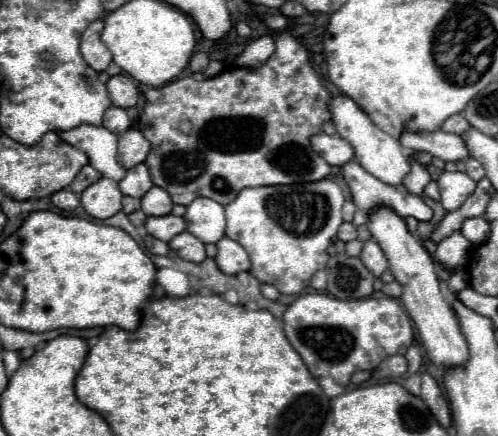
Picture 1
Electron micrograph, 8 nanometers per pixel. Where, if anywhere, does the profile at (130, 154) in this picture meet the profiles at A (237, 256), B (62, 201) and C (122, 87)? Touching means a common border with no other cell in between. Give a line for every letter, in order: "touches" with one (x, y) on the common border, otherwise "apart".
A: apart
B: apart
C: apart

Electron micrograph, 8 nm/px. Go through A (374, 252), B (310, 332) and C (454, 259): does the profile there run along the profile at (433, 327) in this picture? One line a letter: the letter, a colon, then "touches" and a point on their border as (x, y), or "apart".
A: touches (381, 250)
B: touches (409, 317)
C: touches (434, 259)

